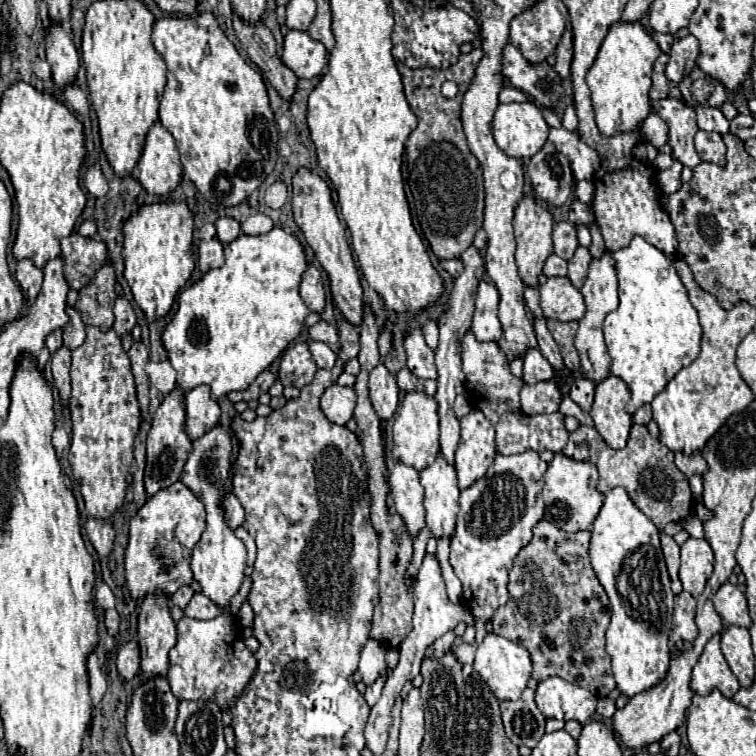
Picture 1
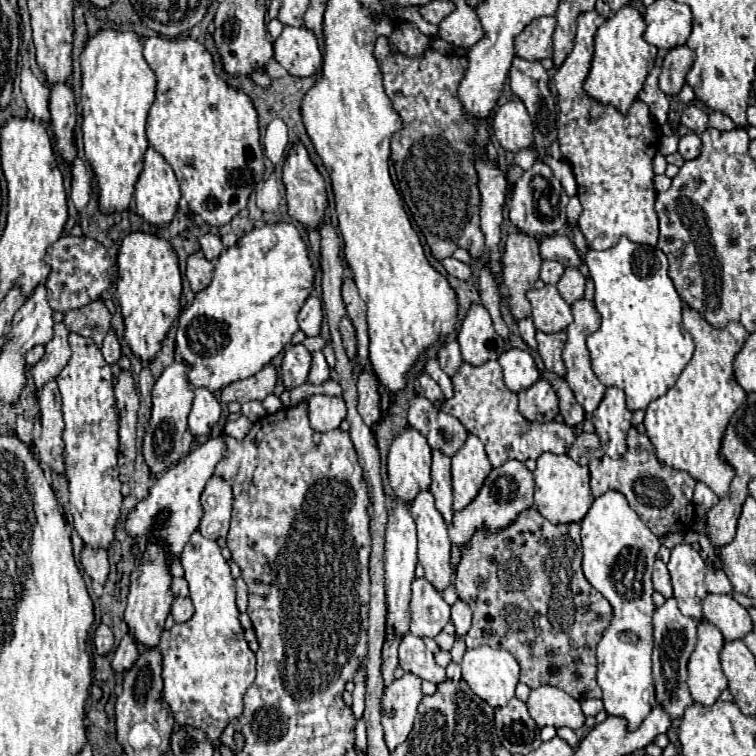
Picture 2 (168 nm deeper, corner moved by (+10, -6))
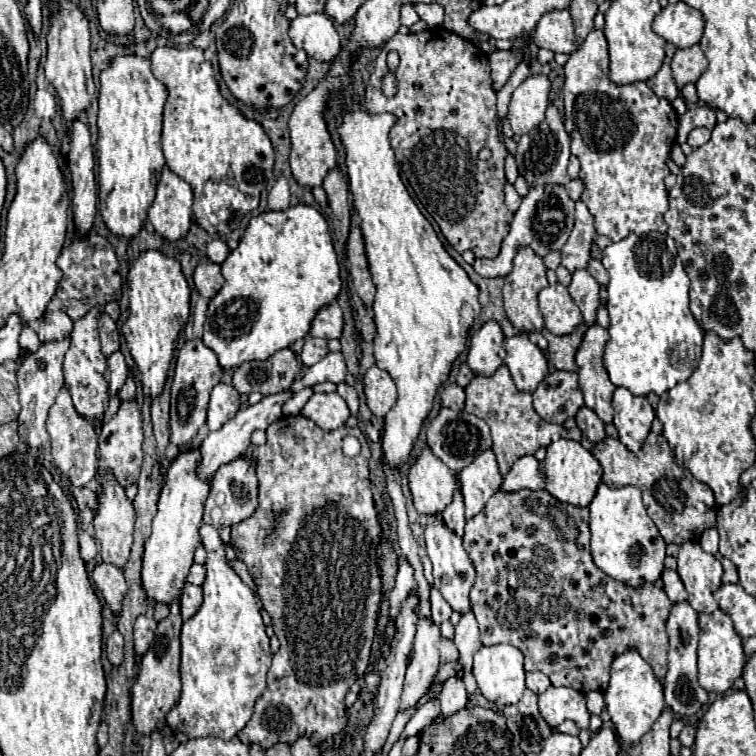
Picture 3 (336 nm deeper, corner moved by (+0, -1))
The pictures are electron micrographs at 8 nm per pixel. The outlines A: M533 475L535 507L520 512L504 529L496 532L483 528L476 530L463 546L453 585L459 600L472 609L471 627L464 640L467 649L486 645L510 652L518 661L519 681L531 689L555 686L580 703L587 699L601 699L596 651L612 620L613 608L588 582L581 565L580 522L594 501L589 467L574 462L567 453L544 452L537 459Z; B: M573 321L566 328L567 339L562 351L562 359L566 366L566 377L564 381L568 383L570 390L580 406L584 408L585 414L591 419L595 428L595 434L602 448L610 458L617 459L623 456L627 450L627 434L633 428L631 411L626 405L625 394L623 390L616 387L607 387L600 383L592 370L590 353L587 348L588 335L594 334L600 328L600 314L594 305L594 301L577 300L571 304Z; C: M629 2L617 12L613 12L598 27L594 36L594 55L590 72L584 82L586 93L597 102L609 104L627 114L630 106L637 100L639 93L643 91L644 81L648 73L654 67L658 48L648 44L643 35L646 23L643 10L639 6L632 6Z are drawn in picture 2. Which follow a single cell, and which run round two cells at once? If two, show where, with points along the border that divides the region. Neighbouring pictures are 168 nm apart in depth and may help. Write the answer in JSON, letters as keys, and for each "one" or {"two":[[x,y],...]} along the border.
{"A":{"two":[[534,507],[553,523],[562,524],[571,521],[579,523]]},"B":{"two":[[606,386],[603,396],[591,413],[591,418]]},"C":"one"}

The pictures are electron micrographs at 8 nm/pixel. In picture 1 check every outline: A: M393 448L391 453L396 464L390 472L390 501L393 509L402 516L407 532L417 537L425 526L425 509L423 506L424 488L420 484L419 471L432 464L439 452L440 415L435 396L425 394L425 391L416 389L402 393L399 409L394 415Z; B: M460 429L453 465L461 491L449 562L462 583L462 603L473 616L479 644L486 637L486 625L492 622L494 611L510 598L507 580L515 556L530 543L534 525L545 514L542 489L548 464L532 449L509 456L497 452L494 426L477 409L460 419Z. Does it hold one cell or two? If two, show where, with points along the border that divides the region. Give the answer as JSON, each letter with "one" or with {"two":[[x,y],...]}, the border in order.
{"A":{"two":[[396,459],[408,465],[419,470]]},"B":{"two":[[497,453],[493,456],[492,462],[483,475],[461,490]]}}

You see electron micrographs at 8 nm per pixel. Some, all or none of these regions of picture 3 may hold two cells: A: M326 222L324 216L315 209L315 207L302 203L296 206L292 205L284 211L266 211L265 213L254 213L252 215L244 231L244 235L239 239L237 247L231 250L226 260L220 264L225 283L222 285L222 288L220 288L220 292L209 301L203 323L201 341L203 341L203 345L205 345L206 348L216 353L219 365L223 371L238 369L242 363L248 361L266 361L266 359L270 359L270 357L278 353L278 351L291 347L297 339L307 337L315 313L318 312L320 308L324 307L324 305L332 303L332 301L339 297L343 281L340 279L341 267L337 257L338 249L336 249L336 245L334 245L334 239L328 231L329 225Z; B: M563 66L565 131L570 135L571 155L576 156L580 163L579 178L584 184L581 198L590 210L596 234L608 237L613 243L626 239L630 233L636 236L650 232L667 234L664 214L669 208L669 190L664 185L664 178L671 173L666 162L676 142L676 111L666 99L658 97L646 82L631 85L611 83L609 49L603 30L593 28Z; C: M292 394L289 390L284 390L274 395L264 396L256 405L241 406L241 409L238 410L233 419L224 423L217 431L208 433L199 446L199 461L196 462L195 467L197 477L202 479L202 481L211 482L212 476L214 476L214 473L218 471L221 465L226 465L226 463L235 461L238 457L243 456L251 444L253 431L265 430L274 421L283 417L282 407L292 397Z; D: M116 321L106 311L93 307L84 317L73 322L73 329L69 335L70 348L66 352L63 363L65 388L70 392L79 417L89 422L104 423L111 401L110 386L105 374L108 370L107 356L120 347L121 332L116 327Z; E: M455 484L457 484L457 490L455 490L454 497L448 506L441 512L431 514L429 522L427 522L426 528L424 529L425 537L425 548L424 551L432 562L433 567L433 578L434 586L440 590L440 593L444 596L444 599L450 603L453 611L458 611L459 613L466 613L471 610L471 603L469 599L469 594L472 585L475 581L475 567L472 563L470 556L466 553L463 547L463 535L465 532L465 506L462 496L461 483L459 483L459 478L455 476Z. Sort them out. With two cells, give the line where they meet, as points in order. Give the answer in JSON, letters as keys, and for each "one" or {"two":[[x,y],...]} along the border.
{"A":"one","B":"one","C":"one","D":{"two":[[100,309],[97,317],[98,338],[100,349],[106,356]]},"E":{"two":[[441,513],[441,518],[445,523],[462,538]]}}

